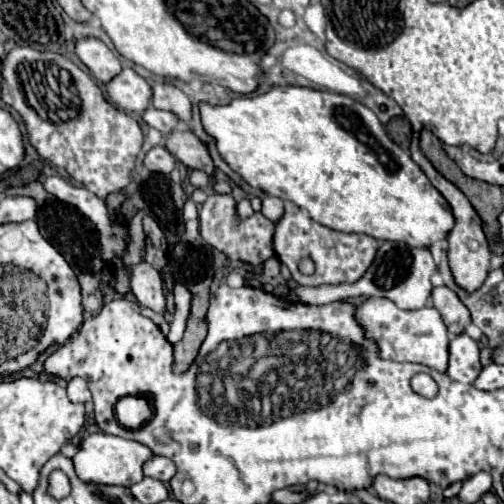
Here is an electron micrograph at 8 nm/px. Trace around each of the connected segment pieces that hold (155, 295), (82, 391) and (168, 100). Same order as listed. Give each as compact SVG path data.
M146 261L132 267L132 293L142 307L148 307L156 313L166 313L166 297L162 293L160 273Z
M74 377L72 381L68 381L68 399L72 403L88 403L92 401L92 395L90 395L90 389L88 389L88 383L80 377Z
M150 83L150 85L154 91L152 105L156 109L170 111L170 113L178 115L180 121L186 121L186 123L192 119L192 103L182 89L178 89L172 83Z

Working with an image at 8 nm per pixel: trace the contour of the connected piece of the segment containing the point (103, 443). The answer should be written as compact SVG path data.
M94 433L86 439L82 439L80 443L80 451L72 457L74 467L76 467L76 475L82 481L88 483L102 483L102 485L122 485L122 487L132 487L134 483L138 483L144 473L142 473L142 465L152 457L152 449L148 449L146 445L140 445L138 441L130 441L130 439L122 439L122 437L114 437L114 435L106 435L106 433Z

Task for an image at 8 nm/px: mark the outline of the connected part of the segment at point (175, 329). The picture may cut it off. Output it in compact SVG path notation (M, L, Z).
M176 283L172 291L174 293L174 315L172 315L172 323L170 323L170 333L168 333L168 341L174 345L182 339L188 317L190 317L190 303L192 303L192 293L186 285Z

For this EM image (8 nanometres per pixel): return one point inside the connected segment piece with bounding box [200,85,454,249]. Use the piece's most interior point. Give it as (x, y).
(329, 154)

